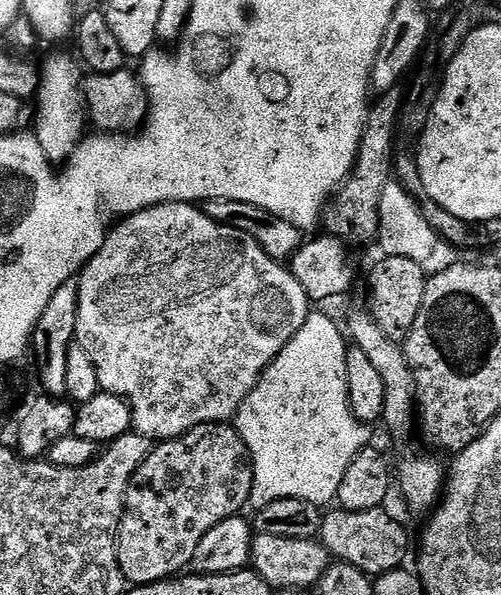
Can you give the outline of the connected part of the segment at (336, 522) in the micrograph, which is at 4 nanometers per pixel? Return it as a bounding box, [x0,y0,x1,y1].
[321,508,411,578]

